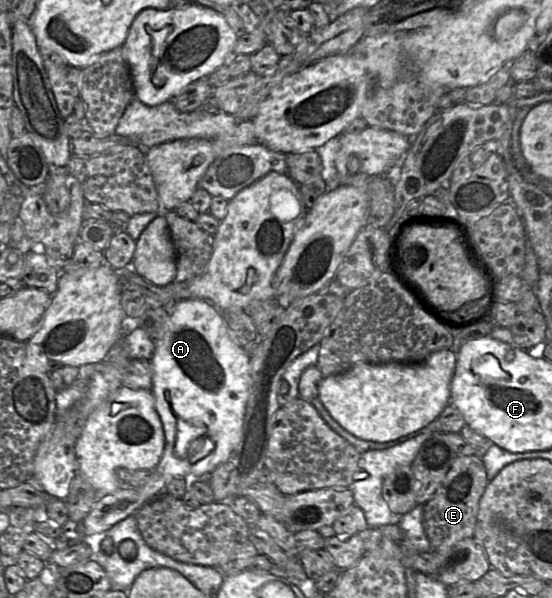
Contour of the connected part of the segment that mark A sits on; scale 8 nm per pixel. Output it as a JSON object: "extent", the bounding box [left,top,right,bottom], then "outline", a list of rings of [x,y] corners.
{"extent":[82,298,250,537],"outline":[[[198,298],[175,302],[163,333],[155,340],[155,349],[150,361],[152,393],[165,436],[162,457],[150,479],[142,487],[120,488],[97,500],[92,510],[82,520],[84,537],[104,532],[130,515],[134,515],[146,503],[167,493],[166,487],[174,477],[211,475],[227,460],[241,440],[250,395],[250,359],[244,348],[236,343],[236,336],[227,327],[219,308],[211,302]]]}

